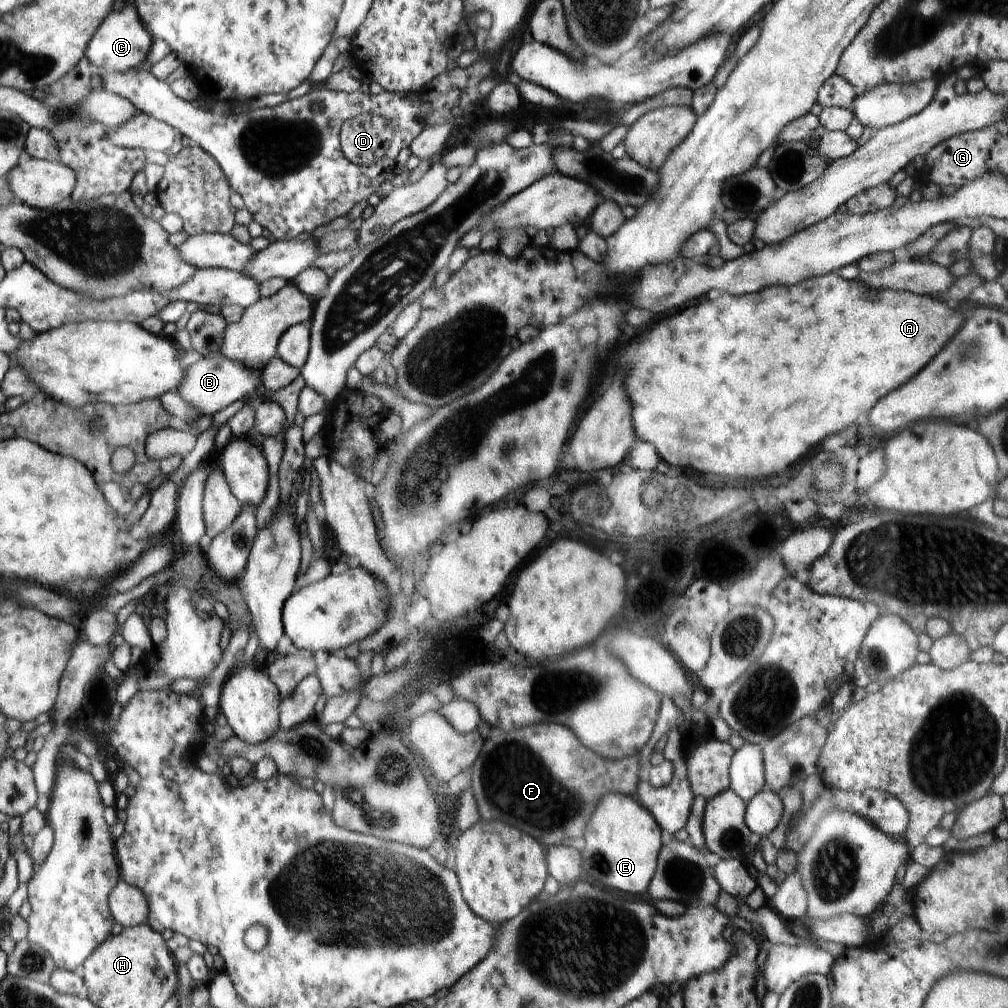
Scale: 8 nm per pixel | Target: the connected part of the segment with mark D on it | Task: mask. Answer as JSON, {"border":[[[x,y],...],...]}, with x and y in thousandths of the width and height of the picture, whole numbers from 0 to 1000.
{"border":[[[359,112],[341,121],[336,136],[341,155],[355,165],[366,166],[384,152],[390,139],[390,125],[379,114]]]}

